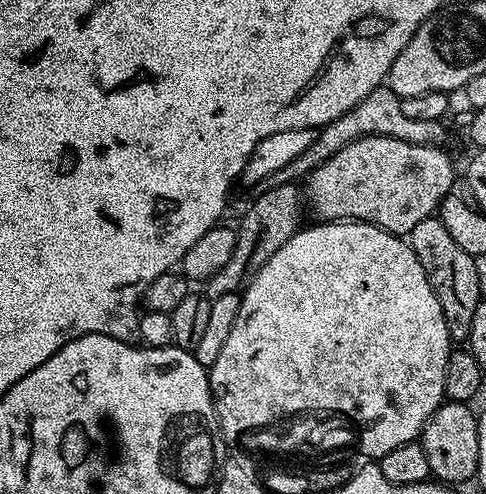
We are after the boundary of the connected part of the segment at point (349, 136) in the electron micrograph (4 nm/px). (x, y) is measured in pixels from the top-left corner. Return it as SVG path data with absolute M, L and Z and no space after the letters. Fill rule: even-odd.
M381 85L371 91L354 109L342 113L333 123L319 128L316 140L305 149L301 155L296 155L285 167L280 167L273 173L270 179L271 186L277 187L283 183L296 183L308 176L322 161L334 157L338 149L350 145L367 135L381 135L382 137L394 137L407 143L427 143L429 145L447 144L448 131L440 121L414 121L414 117L406 117L402 113L400 99L386 85Z

